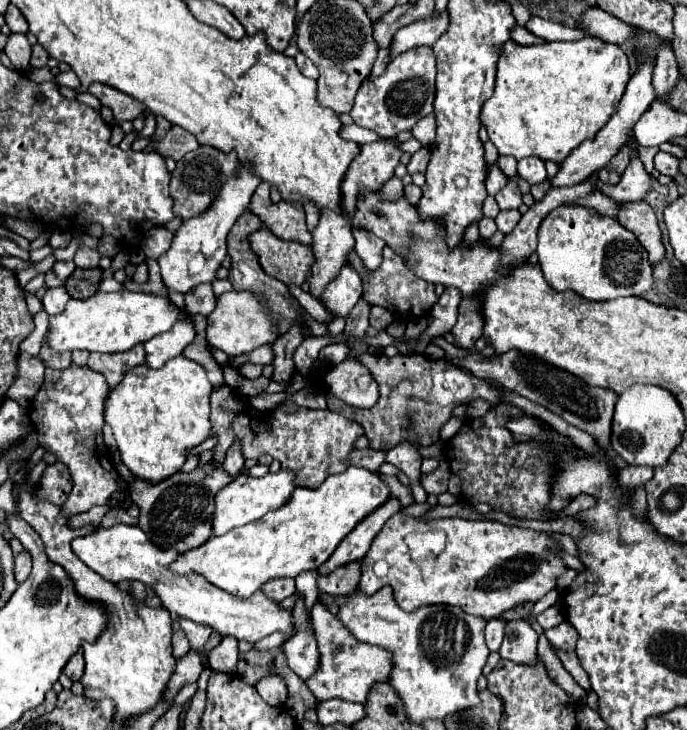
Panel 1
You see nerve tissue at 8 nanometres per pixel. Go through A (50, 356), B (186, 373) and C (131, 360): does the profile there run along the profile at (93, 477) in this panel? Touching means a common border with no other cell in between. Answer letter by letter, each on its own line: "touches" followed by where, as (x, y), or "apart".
A: touches (59, 369)
B: touches (102, 407)
C: touches (101, 373)

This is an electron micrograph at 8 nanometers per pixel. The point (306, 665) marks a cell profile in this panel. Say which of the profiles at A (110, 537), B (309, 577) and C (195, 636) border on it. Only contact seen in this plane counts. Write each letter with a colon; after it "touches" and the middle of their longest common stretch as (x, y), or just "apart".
A: touches (294, 623)
B: touches (304, 600)
C: apart

